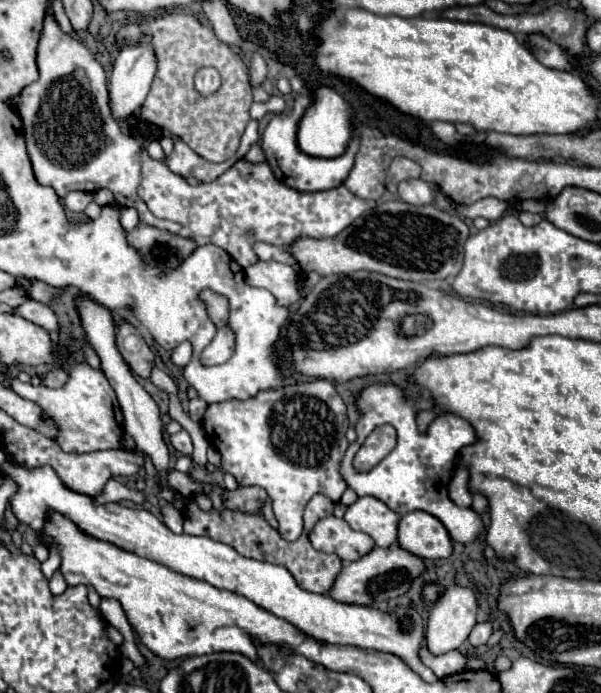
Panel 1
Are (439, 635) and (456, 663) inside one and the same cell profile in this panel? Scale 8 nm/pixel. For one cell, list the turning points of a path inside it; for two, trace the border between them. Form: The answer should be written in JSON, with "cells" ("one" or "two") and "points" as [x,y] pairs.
{"cells":"two","points":[[424,644],[428,647],[431,655],[436,656],[441,656],[446,654],[446,652],[458,649]]}

